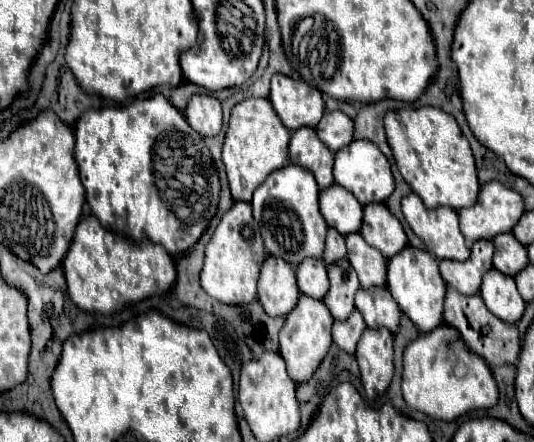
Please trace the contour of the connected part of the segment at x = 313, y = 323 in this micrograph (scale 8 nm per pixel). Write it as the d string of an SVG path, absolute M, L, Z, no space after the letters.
M300 294L298 304L288 314L288 318L280 330L280 356L284 358L288 376L294 382L308 380L314 374L314 370L318 368L318 364L322 362L322 358L326 356L326 352L332 344L332 336L330 336L332 324L334 324L334 318L320 300Z

